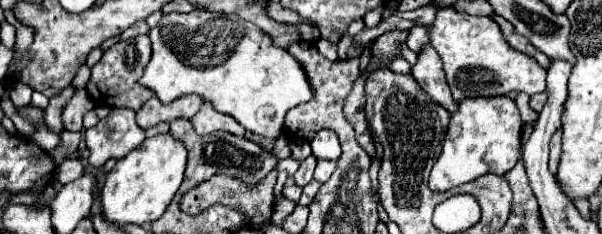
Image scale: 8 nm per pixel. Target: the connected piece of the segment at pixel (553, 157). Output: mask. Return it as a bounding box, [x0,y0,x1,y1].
[550,129,562,175]

